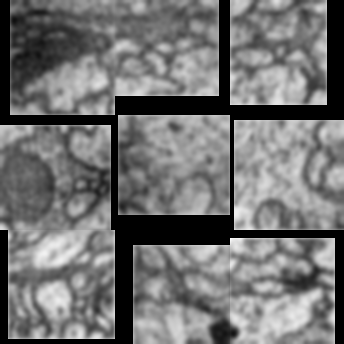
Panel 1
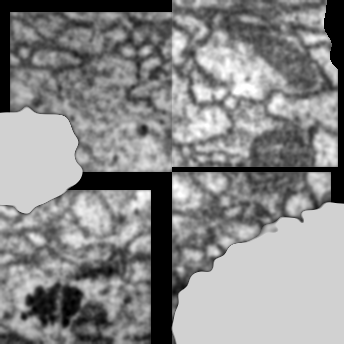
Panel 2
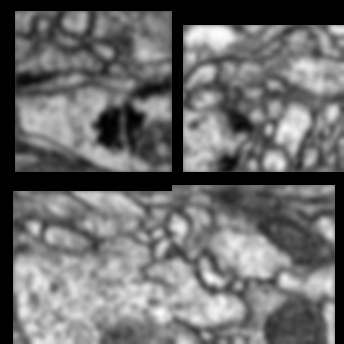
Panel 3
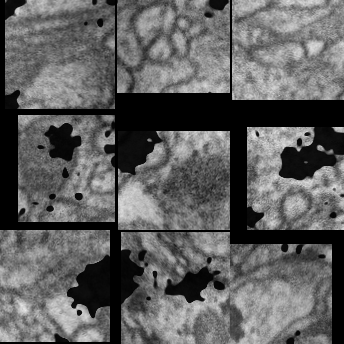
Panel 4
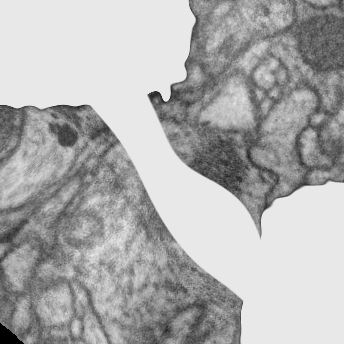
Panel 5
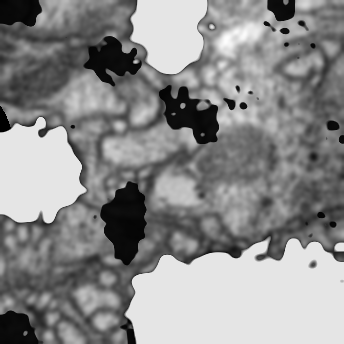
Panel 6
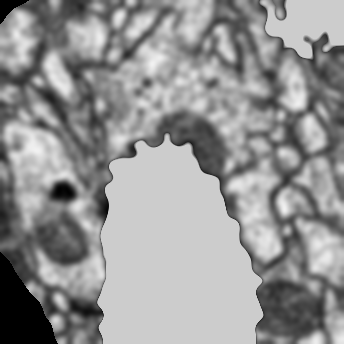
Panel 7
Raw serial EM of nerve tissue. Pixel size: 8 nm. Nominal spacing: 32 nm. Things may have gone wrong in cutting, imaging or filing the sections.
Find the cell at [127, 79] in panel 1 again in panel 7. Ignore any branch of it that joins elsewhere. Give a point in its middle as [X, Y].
[250, 193]

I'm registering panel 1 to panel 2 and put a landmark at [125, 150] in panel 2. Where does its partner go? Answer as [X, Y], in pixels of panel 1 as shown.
[196, 148]

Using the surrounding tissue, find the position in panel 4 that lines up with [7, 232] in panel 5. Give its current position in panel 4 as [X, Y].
[302, 259]

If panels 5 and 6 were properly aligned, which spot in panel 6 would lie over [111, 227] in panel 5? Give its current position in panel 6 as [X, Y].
[293, 180]

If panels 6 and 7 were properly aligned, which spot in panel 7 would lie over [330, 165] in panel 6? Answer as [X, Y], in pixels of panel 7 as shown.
[130, 72]

